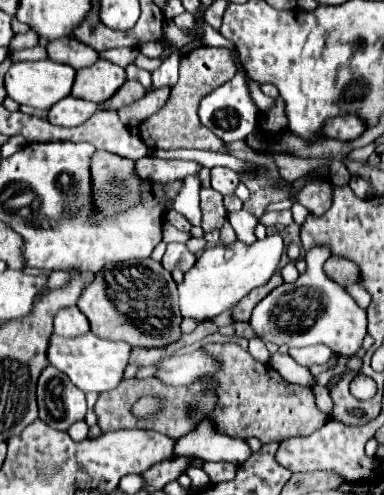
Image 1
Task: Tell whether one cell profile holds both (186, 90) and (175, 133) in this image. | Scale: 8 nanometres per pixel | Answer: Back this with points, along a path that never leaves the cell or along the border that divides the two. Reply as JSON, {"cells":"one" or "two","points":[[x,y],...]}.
{"cells":"one","points":[[179,111]]}

